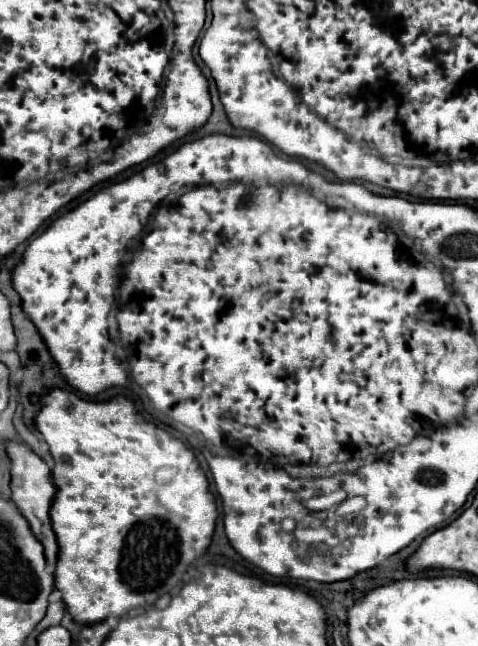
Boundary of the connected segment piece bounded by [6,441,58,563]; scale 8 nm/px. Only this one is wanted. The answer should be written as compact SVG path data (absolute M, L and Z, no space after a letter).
M10 441L8 443L8 457L12 461L12 501L16 503L18 511L22 513L22 517L26 517L34 537L38 537L38 541L44 545L44 557L48 563L54 563L58 559L58 543L52 531L52 521L50 521L50 505L52 499L56 495L56 485L52 483L52 475L50 475L50 467L32 453L32 449L26 443L18 443L18 441Z

